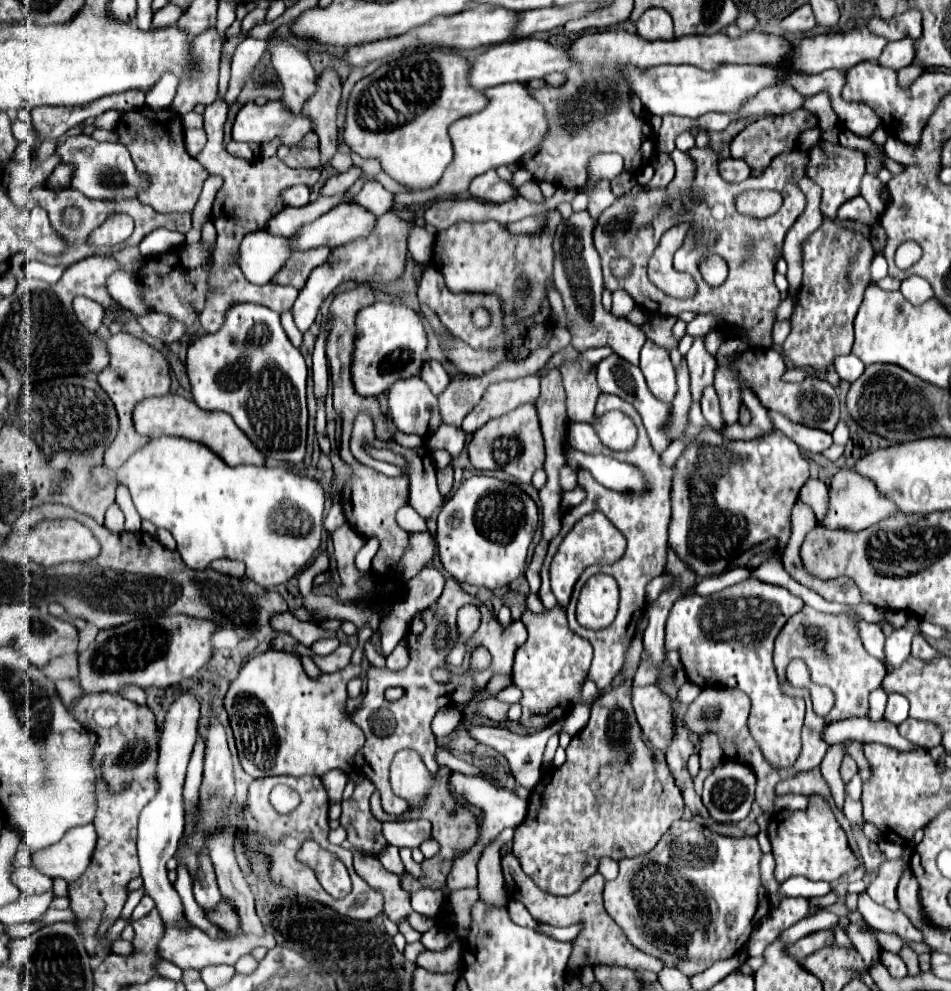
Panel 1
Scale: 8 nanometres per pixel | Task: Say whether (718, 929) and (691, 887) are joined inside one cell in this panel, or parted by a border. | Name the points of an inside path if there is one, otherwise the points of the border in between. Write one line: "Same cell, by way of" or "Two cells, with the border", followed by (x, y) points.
Same cell, by way of (719, 928), (713, 907)

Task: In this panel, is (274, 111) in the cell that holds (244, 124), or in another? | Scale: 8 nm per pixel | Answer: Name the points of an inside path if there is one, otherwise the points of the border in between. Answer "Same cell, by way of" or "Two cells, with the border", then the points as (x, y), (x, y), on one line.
Same cell, by way of (259, 121)

